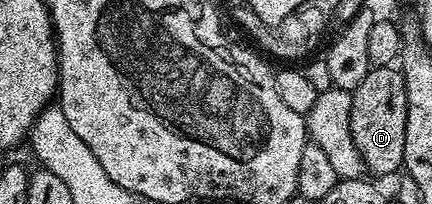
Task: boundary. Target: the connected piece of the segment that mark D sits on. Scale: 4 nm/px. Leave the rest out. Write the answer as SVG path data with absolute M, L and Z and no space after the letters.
M371 68L364 83L360 83L360 87L356 87L352 92L354 98L350 130L363 166L369 172L371 169L375 178L386 177L397 169L401 170L406 130L406 80L402 77L401 68Z

